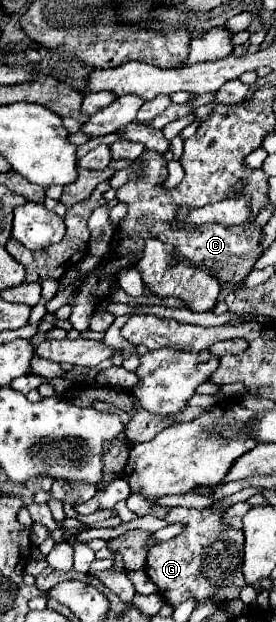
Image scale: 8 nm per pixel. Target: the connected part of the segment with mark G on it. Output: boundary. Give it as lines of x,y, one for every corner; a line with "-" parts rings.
173,507
167,515
167,523
181,523
183,531
159,545
153,545
149,549
147,555
147,575
151,577
151,581
159,587
159,593
171,603
171,605
179,605
181,601
195,597
199,603
205,599
215,597
217,601
231,601
239,597
239,589
245,585
243,581
243,573
241,573
241,565
243,565
243,533
239,529
229,529
229,525
223,523
223,515
225,515
227,507
223,509
185,509
185,507

